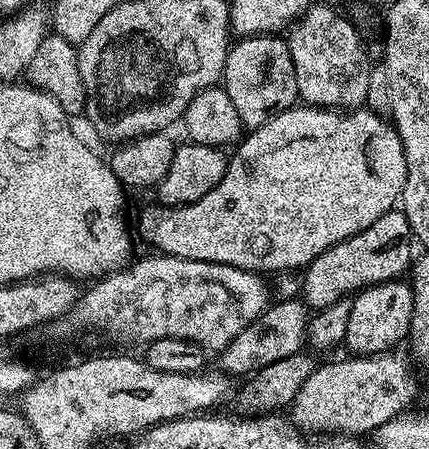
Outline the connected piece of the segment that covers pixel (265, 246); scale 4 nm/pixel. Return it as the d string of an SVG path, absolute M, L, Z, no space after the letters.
M293 106L284 112L279 112L274 118L270 118L262 126L251 129L235 145L236 153L228 156L228 165L222 174L222 178L212 187L206 195L198 198L189 204L178 204L175 206L165 206L159 202L153 202L149 208L144 208L134 220L134 228L148 244L153 244L157 253L166 256L177 256L187 260L201 260L202 262L214 262L215 264L225 264L241 268L244 272L292 272L303 270L318 254L330 250L338 242L366 230L366 226L374 226L382 214L393 211L397 207L398 201L404 187L406 186L406 154L402 150L400 135L395 127L387 119L384 120L376 112L367 112L367 107L361 106L351 110L333 110L331 108L313 108L311 106Z

